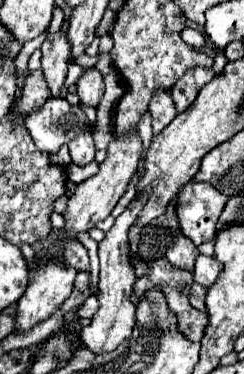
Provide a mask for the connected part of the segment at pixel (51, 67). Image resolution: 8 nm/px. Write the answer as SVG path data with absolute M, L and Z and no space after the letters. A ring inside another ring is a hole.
M58 30L50 34L42 44L42 72L50 86L52 96L60 94L60 88L64 86L66 72L68 72L68 60L70 60L70 40L66 38L66 32Z

